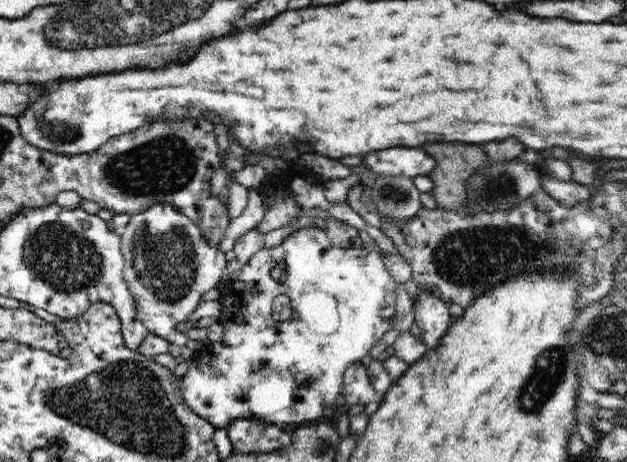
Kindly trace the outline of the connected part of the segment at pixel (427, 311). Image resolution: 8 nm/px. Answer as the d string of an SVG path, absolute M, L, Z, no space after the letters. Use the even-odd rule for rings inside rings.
M421 291L412 303L416 326L422 330L422 342L429 349L438 348L442 337L450 333L453 317L439 297L428 291Z

